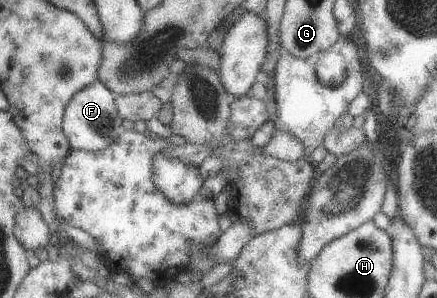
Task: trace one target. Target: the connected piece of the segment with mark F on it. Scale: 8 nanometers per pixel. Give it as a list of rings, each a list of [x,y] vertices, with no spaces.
[[[97,78],[88,86],[76,91],[65,106],[61,129],[68,141],[69,148],[94,152],[109,145],[125,131],[121,126],[122,119],[115,107],[117,94],[110,92]]]

